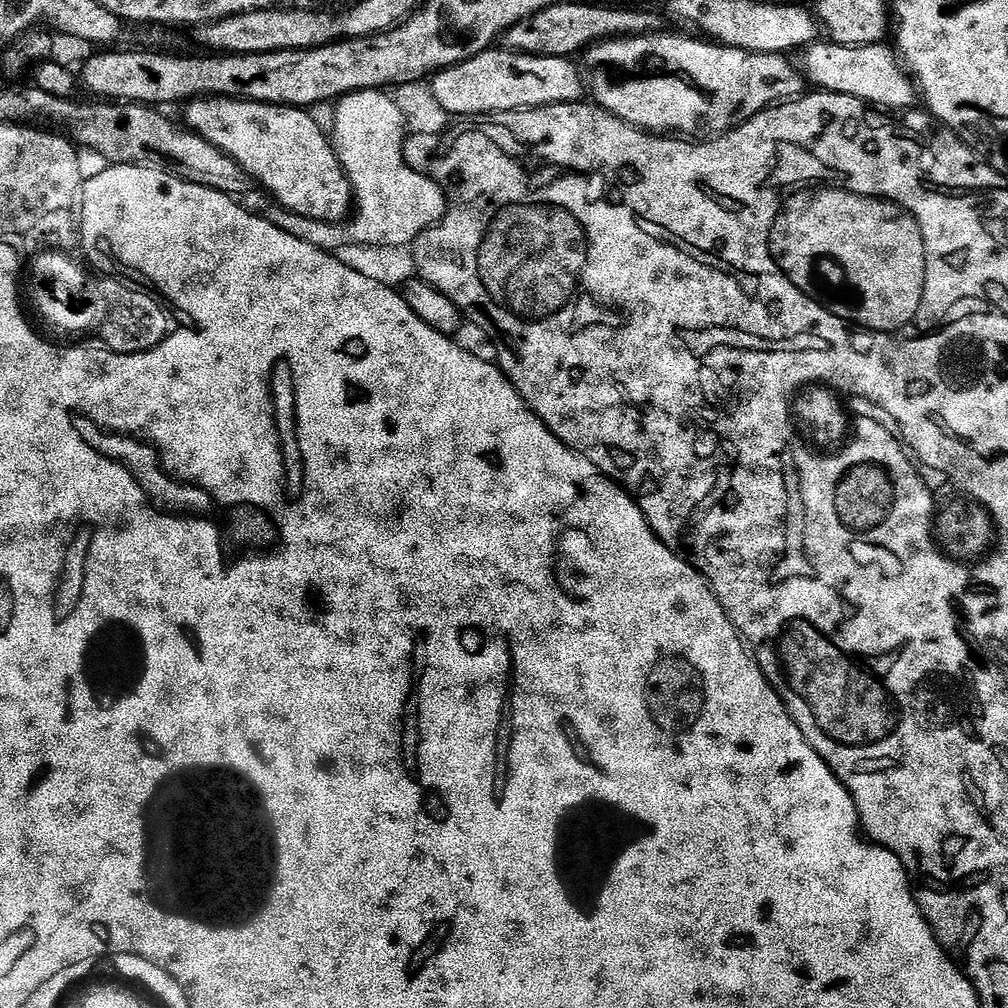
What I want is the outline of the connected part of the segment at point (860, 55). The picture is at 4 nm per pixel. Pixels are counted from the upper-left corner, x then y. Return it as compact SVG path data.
M873 42L863 44L820 43L809 43L805 47L808 49L805 50L804 57L800 60L805 74L816 83L813 85L817 89L850 94L873 106L883 106L888 110L895 109L892 107L904 96L906 76L898 63L897 53L889 45L888 49L884 44L872 44Z

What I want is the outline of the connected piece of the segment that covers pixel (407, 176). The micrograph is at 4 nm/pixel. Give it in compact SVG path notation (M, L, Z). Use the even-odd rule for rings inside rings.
M369 86L343 93L335 101L332 132L330 128L332 147L344 167L347 187L350 192L360 192L360 220L348 228L348 238L354 243L379 246L407 228L435 221L446 208L444 189L409 163L405 149L400 149L400 128L405 122L395 99L380 91L384 90Z

